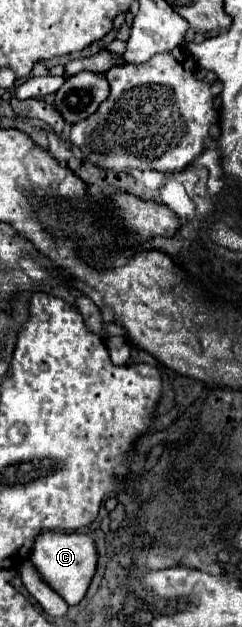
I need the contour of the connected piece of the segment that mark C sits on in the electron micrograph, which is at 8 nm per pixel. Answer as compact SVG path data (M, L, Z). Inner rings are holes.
M42 532L36 536L30 562L40 574L40 578L56 592L60 594L66 604L78 604L96 570L96 546L94 540L86 534L64 534L64 532Z

